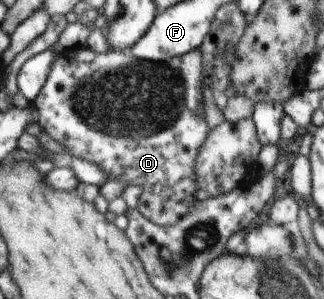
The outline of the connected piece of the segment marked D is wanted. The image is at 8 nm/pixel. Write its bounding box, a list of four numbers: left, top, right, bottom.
[32,45,208,226]

